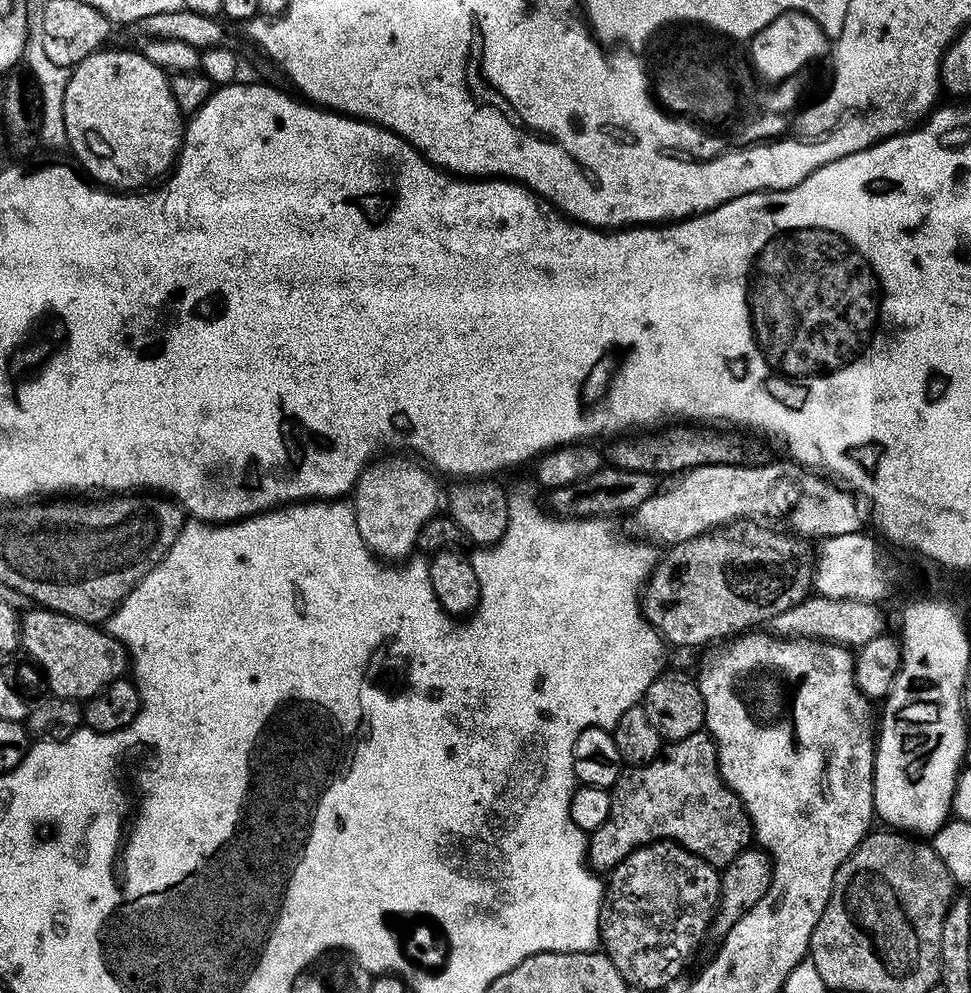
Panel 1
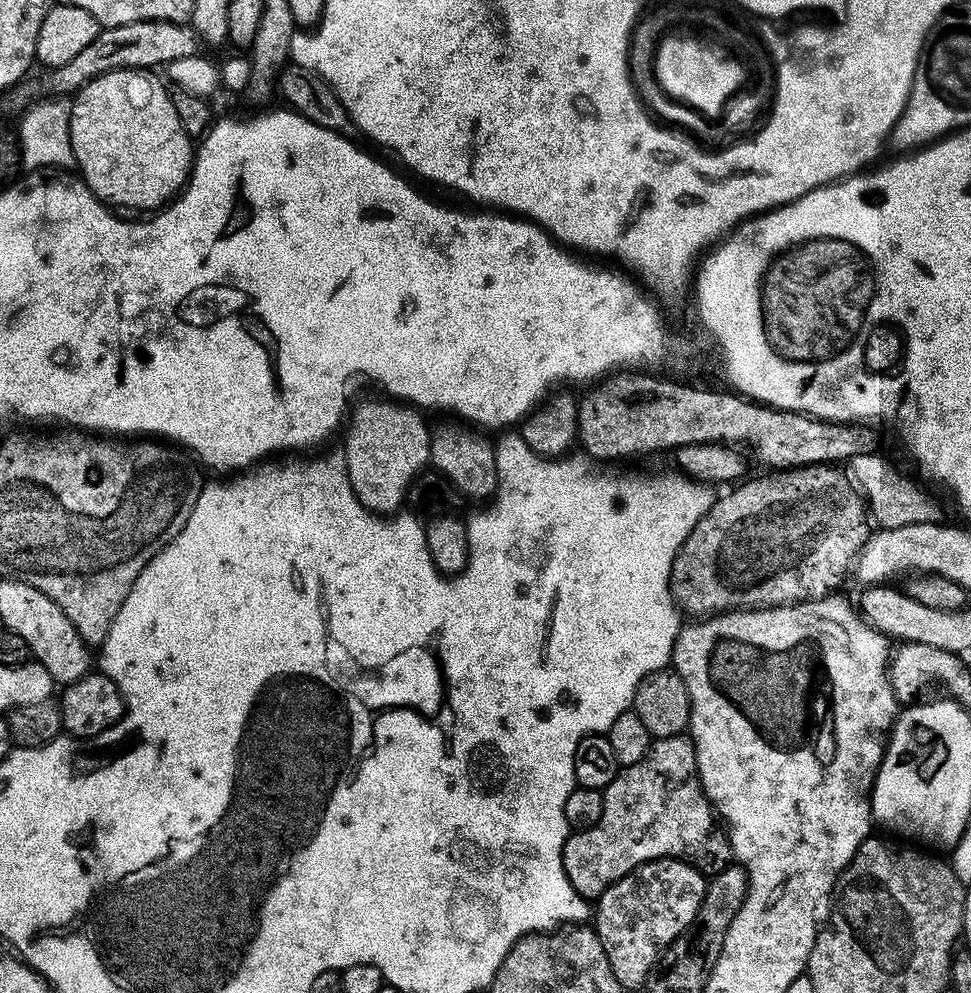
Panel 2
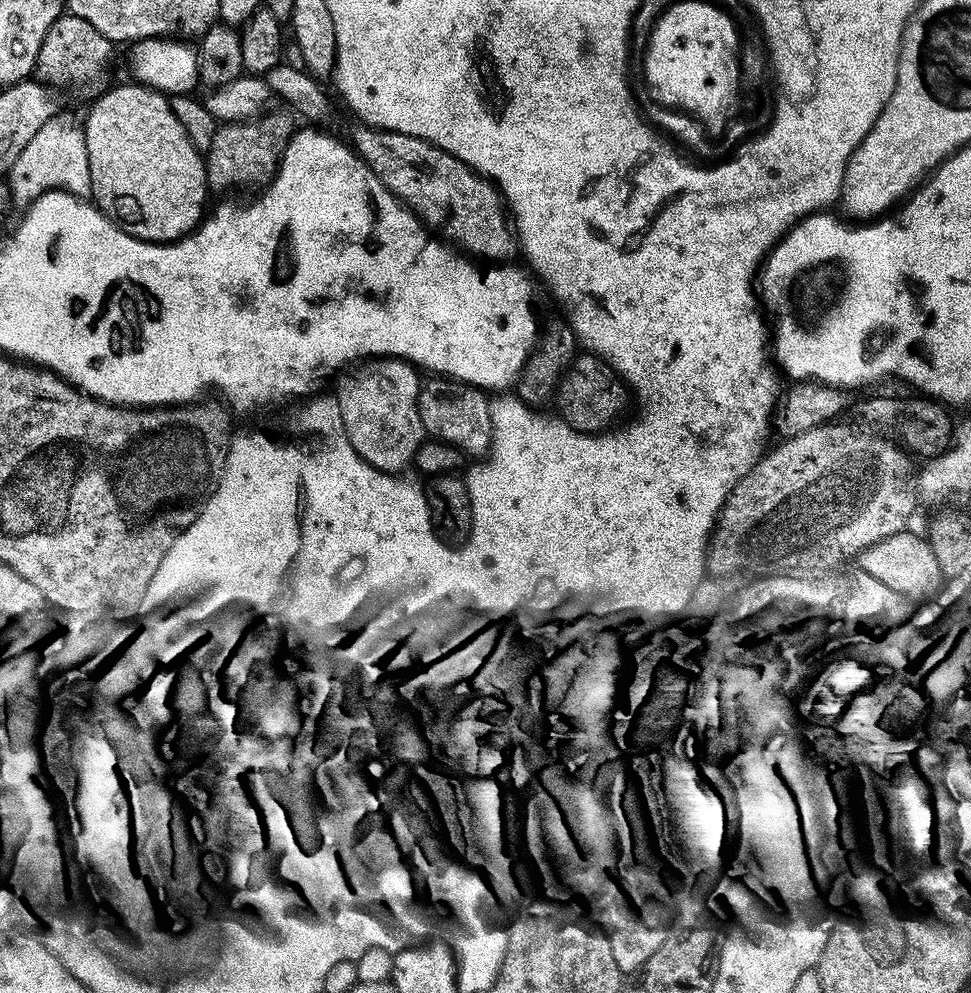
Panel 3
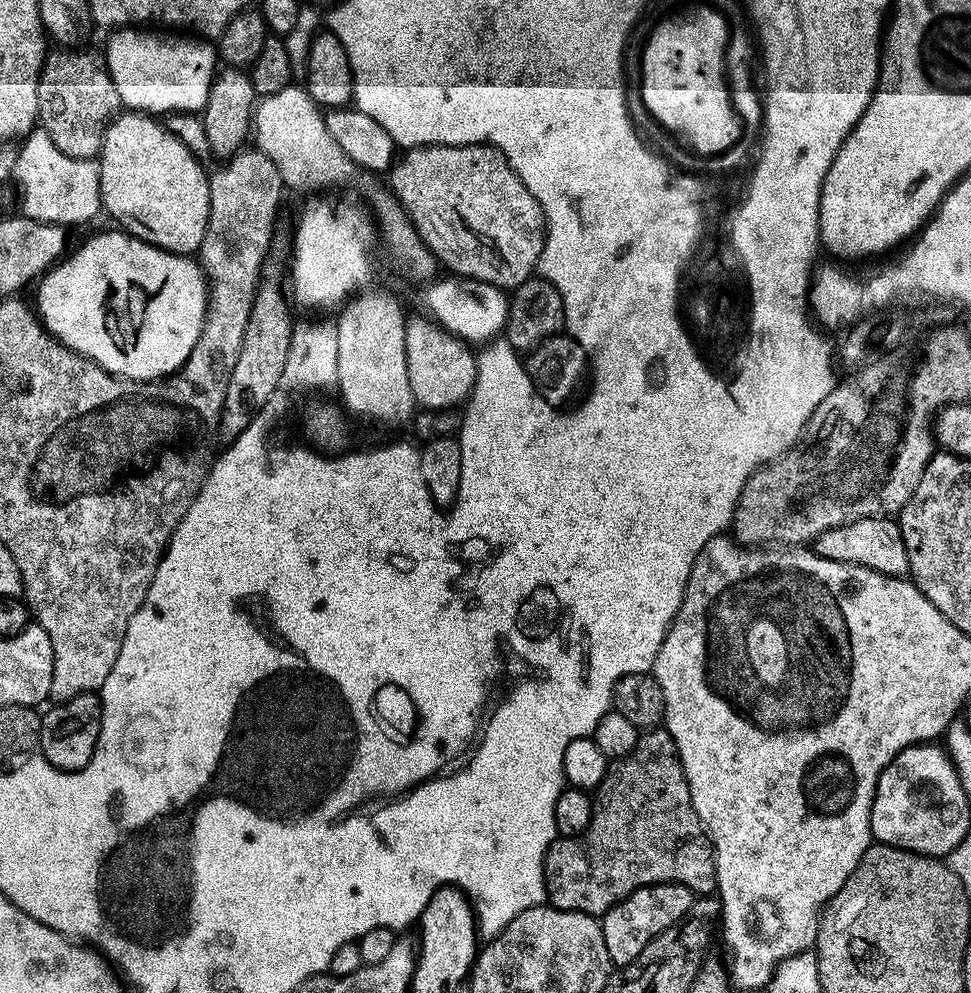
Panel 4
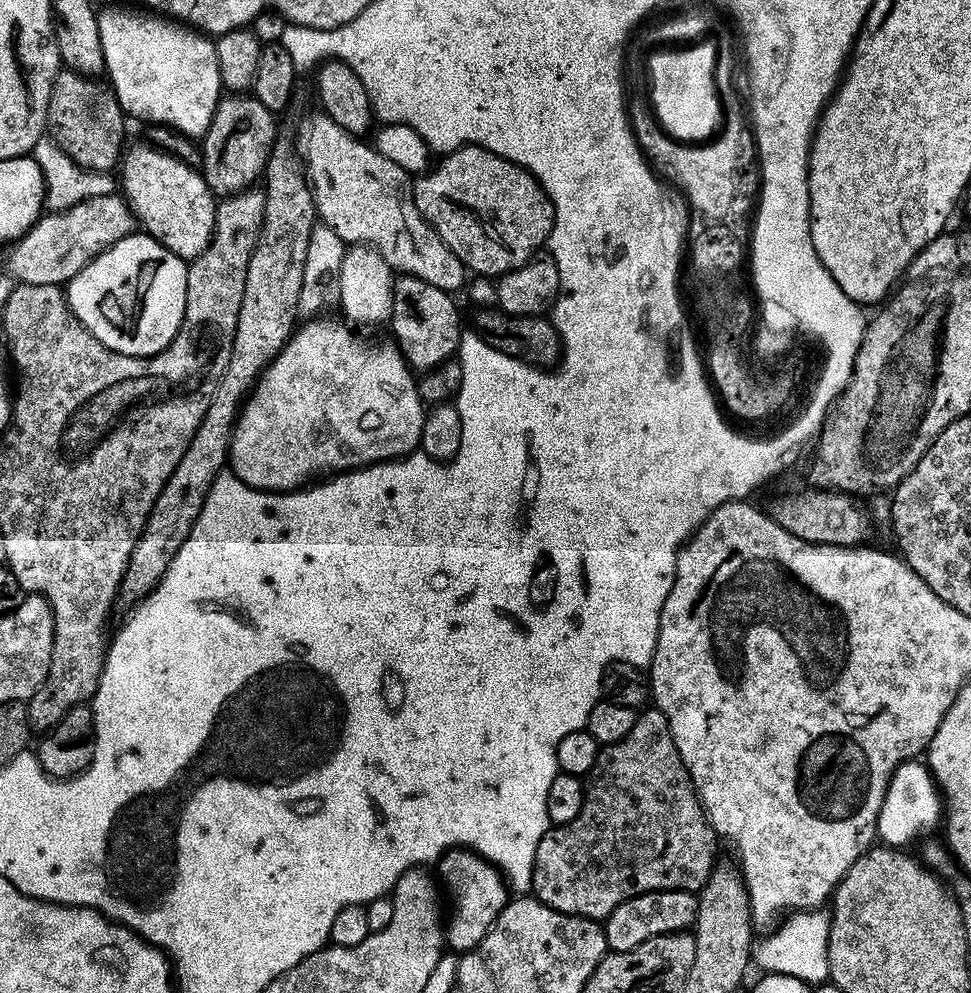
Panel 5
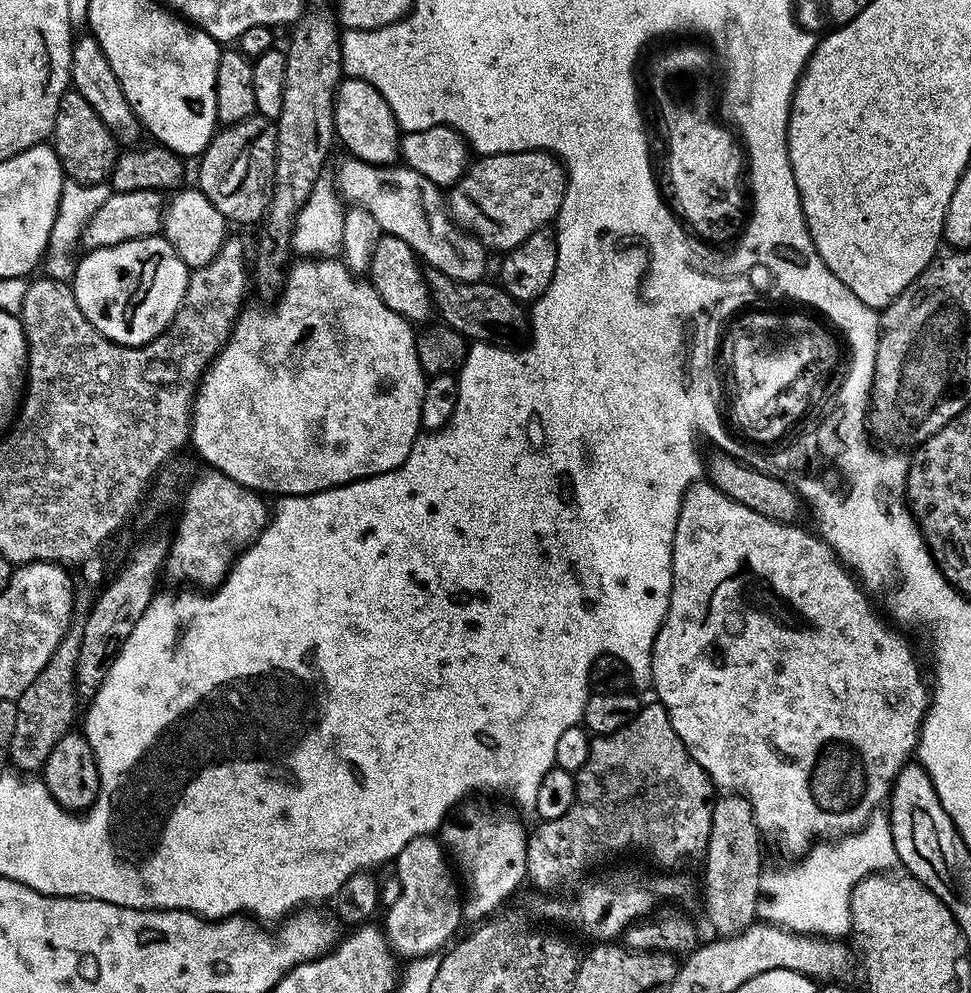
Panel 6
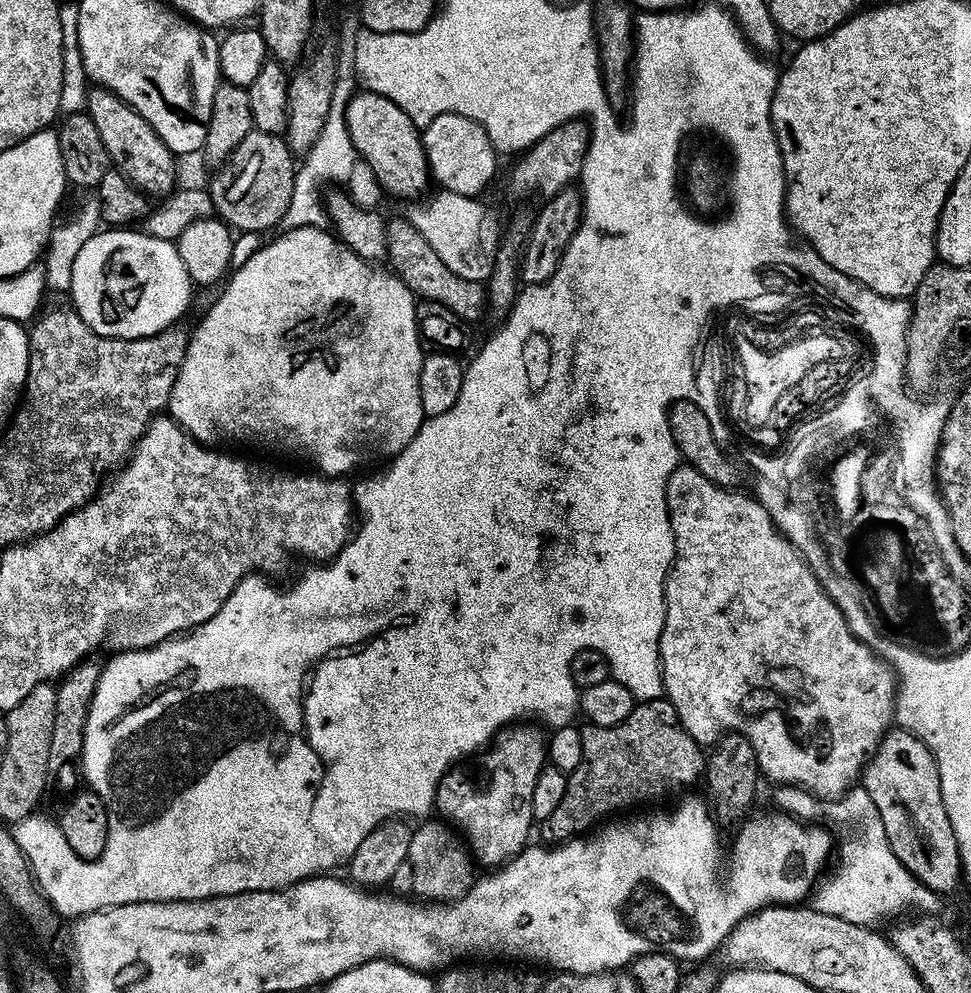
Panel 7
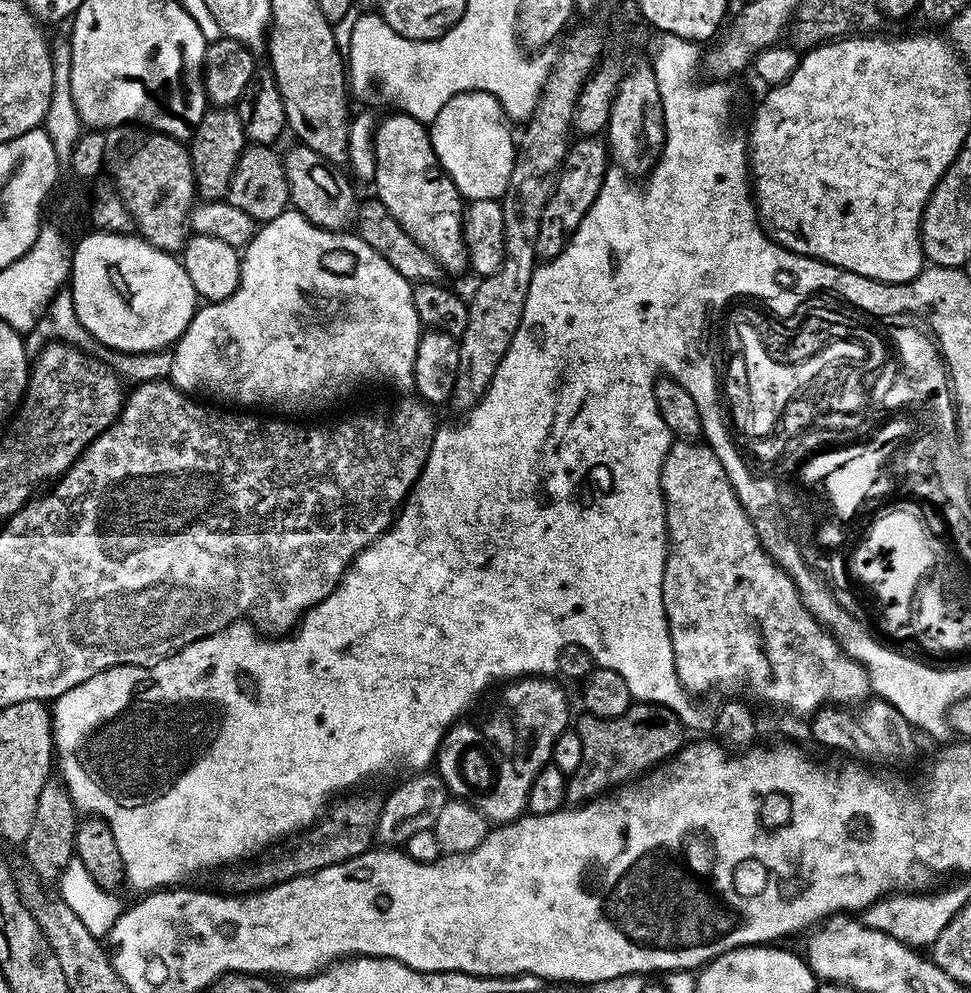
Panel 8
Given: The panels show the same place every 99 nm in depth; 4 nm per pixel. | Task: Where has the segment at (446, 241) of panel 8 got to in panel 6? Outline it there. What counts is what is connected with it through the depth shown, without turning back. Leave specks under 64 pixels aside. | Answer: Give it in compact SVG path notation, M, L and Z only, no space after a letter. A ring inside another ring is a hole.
M357 76L341 79L334 98L334 126L336 140L348 147L349 157L364 160L368 164L397 163L402 133L390 106L386 106L386 98L382 98L382 94L378 94L370 82L360 80Z

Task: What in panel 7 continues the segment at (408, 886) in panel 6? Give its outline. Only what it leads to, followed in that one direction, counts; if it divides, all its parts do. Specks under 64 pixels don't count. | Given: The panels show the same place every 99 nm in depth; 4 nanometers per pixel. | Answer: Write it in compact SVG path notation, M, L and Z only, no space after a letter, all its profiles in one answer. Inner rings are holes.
M431 820L424 822L429 824L422 825L417 832L415 829L408 837L407 863L410 868L412 864L412 888L424 902L455 902L472 888L474 860L466 851L461 837L447 823L444 825Z

